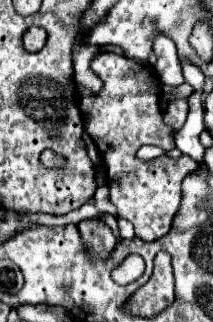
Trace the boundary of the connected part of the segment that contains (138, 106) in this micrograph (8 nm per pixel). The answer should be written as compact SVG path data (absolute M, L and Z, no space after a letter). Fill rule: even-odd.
M99 54L91 62L91 70L105 82L101 94L93 96L89 90L75 82L79 108L89 112L87 132L99 148L103 162L107 164L107 184L111 190L111 202L119 210L119 218L127 218L135 226L135 234L153 242L165 236L173 224L173 216L181 206L181 182L185 176L197 170L197 162L189 158L171 160L167 156L155 160L137 160L135 152L143 144L161 146L163 150L175 148L175 130L161 120L161 96L159 76L143 62L137 62L119 54Z

